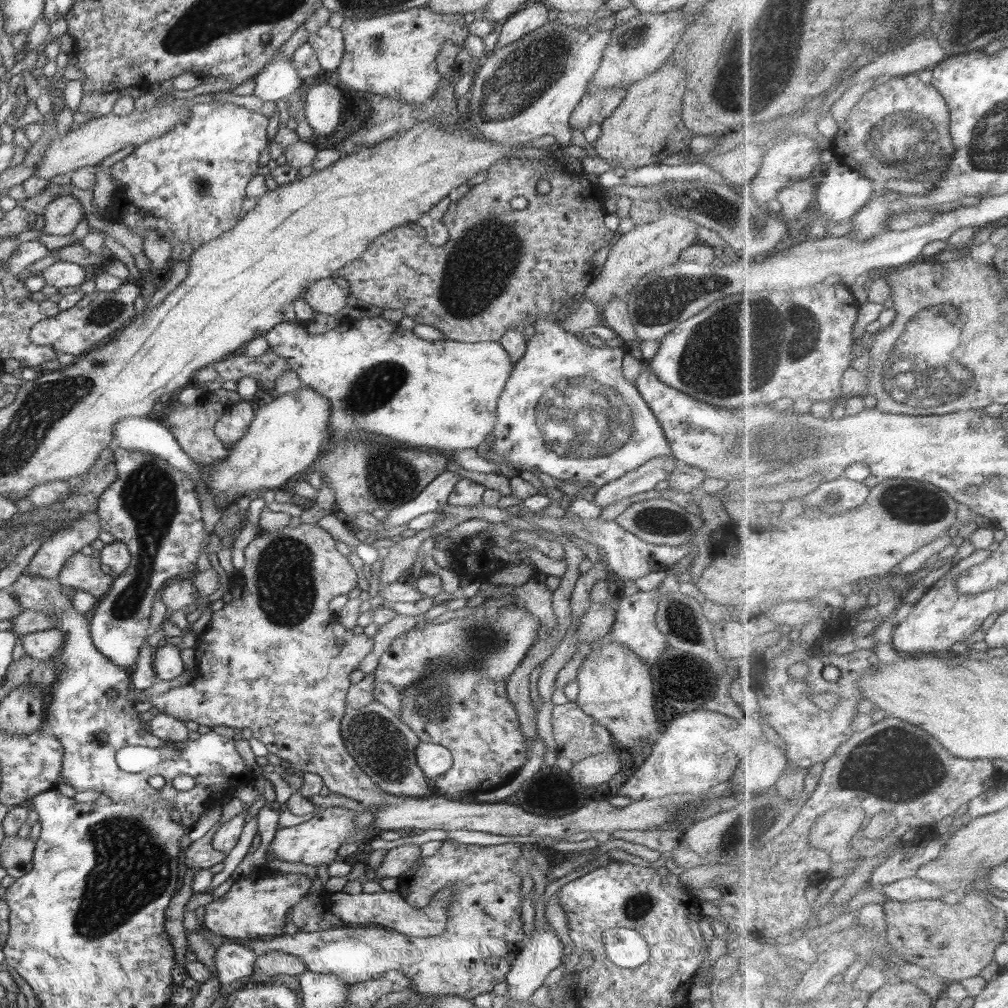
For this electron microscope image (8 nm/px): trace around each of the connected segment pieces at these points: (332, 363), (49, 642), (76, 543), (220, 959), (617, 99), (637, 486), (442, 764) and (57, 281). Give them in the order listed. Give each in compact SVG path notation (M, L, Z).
M364 317L318 334L308 333L306 324L284 321L263 336L269 348L286 360L302 381L330 401L331 434L350 439L358 432L374 432L396 440L402 449L434 448L444 452L478 448L494 430L498 397L512 374L512 359L499 341L463 343L450 339L428 341L384 317Z
M56 628L36 632L23 636L22 647L25 654L38 660L48 661L54 659L54 656L62 650L62 646L66 643L66 636Z
M98 510L81 517L80 521L68 527L61 527L41 545L25 569L25 574L48 580L57 578L66 560L98 539L100 531Z
M225 942L216 949L214 969L221 984L230 984L252 975L256 953L238 942Z
M627 88L600 89L596 93L586 93L570 116L570 126L584 132L593 124L606 120L623 101Z
M672 454L653 458L636 470L604 484L598 492L593 494L591 499L604 509L606 506L622 501L624 498L653 491L658 482L668 479L668 475L674 470L678 462Z
M420 741L416 745L415 756L417 766L430 781L444 775L453 764L452 753L445 746L439 744Z
M58 261L45 268L41 276L46 285L61 289L64 287L80 287L91 278L91 270L72 262Z

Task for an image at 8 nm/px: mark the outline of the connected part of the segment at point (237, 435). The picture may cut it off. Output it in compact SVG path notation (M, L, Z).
M238 401L229 406L215 424L215 434L226 447L232 446L242 438L254 420L254 408L250 401Z

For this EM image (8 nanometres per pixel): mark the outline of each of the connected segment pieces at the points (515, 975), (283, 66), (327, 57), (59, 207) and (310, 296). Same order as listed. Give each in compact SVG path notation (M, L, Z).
M535 927L532 935L524 940L524 946L520 949L520 953L516 955L515 962L512 964L505 981L509 984L506 999L508 1003L513 1000L522 1000L530 1002L532 995L536 990L543 986L546 977L555 968L562 967L561 958L564 954L564 943L560 941L560 937L556 931L546 930L544 928Z
M276 57L275 60L255 76L256 89L254 96L270 102L283 103L288 100L304 80L300 79L298 70L293 66L293 58Z
M324 24L316 33L309 34L307 41L317 53L322 73L335 72L344 53L344 36L339 28Z
M70 192L50 201L43 215L45 225L42 232L56 236L73 233L78 223L85 218L80 200Z
M334 278L317 280L303 293L302 298L313 308L314 314L336 314L348 304L348 289L340 288Z

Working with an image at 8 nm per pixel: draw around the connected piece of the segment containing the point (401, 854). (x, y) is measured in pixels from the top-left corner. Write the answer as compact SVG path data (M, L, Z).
M406 844L388 850L381 865L374 869L372 877L377 880L399 877L420 857L420 846Z

